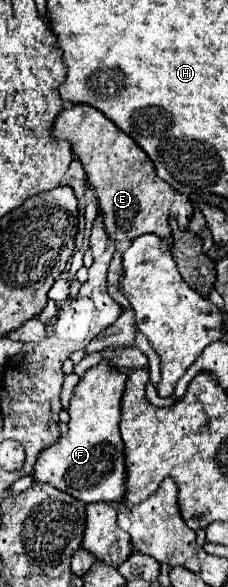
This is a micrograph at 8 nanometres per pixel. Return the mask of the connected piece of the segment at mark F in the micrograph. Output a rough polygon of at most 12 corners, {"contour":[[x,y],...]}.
{"contour":[[87,369],[69,431],[41,451],[37,483],[83,503],[127,489],[119,433],[129,373]]}

